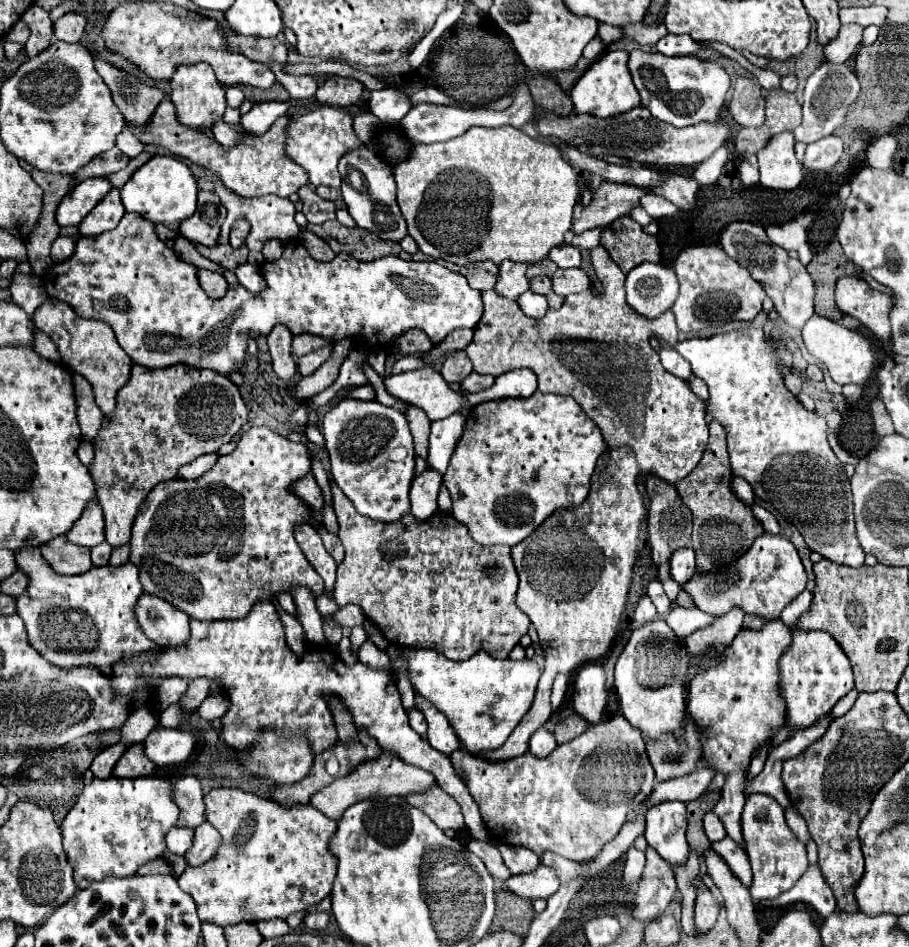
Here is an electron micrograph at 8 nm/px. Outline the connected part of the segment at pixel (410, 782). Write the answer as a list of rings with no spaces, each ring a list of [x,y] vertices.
[[[383,752],[379,758],[375,760],[369,760],[361,766],[357,766],[349,776],[345,778],[339,778],[339,780],[333,780],[329,786],[325,786],[321,792],[313,794],[311,798],[311,806],[317,808],[319,812],[323,812],[325,816],[333,818],[335,822],[341,820],[343,812],[353,806],[355,802],[363,802],[363,800],[373,800],[373,798],[387,798],[387,796],[407,796],[411,792],[427,792],[429,788],[435,786],[435,776],[421,770],[421,768],[415,768],[415,766],[409,766],[405,762],[401,762],[395,754],[391,752]]]

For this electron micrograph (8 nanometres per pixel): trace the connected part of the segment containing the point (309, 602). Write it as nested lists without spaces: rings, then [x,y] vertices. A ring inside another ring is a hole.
[[[295,588],[291,590],[291,594],[295,598],[297,612],[299,612],[297,620],[301,622],[307,640],[313,644],[327,644],[323,636],[323,628],[321,628],[321,614],[317,612],[313,594],[307,588]]]

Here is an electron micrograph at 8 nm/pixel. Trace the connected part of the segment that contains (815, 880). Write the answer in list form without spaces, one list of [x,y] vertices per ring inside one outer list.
[[[809,866],[809,870],[805,872],[805,876],[789,892],[781,894],[771,904],[773,906],[785,906],[785,904],[791,904],[791,902],[811,904],[819,912],[821,918],[827,918],[837,908],[835,898],[833,898],[833,892],[825,884],[819,866]]]

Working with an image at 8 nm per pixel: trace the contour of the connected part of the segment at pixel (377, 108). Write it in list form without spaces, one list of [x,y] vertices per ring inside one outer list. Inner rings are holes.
[[[397,90],[371,92],[369,108],[381,122],[401,122],[411,110],[411,100]]]

